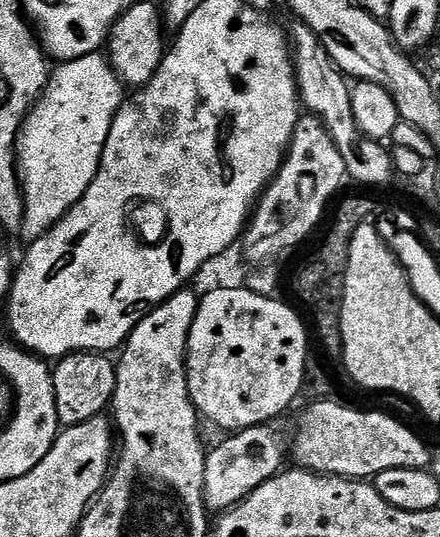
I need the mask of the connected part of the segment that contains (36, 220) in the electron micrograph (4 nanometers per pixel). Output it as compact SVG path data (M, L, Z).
M106 53L81 56L72 62L64 62L54 67L47 89L32 106L27 119L19 129L17 143L17 178L23 191L22 237L33 243L47 230L52 230L85 196L89 184L97 176L105 144L109 140L109 128L125 101L125 87L117 72L111 67L111 59Z

